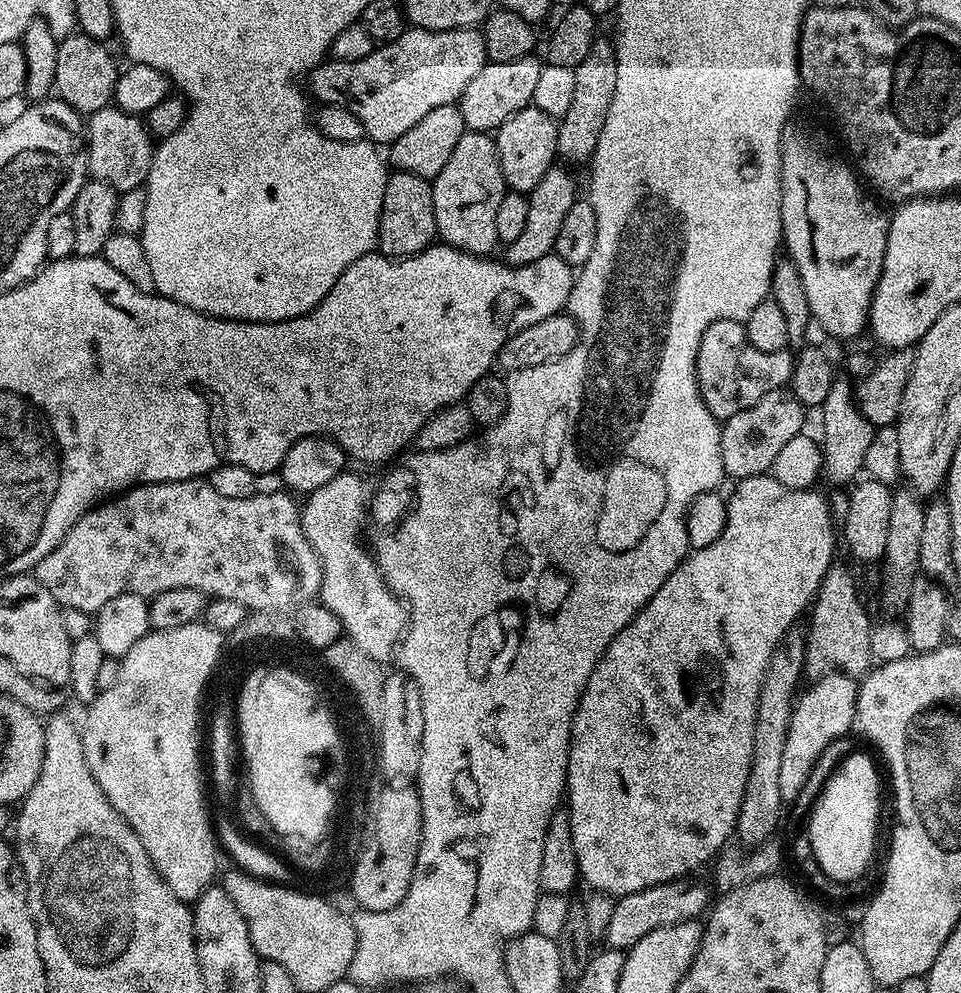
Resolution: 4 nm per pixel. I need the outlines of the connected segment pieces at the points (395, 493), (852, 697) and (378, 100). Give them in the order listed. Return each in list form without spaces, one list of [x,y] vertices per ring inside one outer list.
[[[400,466],[393,472],[388,472],[372,489],[368,480],[363,480],[356,472],[345,470],[330,478],[326,486],[318,486],[318,490],[307,493],[305,504],[300,508],[300,525],[306,536],[306,542],[318,554],[322,580],[318,593],[319,603],[327,606],[335,616],[340,619],[340,627],[343,635],[350,641],[351,647],[359,655],[372,662],[393,659],[398,645],[404,635],[404,629],[408,623],[408,613],[403,604],[388,591],[384,580],[380,577],[380,570],[371,551],[368,552],[360,545],[360,527],[364,524],[364,511],[367,510],[376,520],[385,520],[389,526],[395,525],[404,519],[414,500],[414,485],[412,473]]]
[[[830,672],[820,677],[811,685],[808,693],[797,699],[792,709],[790,730],[786,734],[786,750],[782,754],[782,771],[780,785],[782,798],[786,802],[792,799],[804,788],[812,767],[820,760],[820,755],[831,746],[835,740],[840,740],[857,723],[856,699],[858,680],[855,676],[848,676],[845,672]]]
[[[409,27],[398,38],[376,47],[358,62],[325,59],[307,73],[311,95],[325,104],[346,106],[362,122],[364,135],[377,146],[390,146],[410,126],[422,122],[430,110],[457,103],[466,85],[489,63],[486,42],[479,27],[435,32]]]

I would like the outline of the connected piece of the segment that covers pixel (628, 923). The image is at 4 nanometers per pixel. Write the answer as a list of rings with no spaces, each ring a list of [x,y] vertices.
[[[692,878],[672,880],[668,884],[650,886],[646,890],[626,894],[616,900],[614,914],[602,937],[603,943],[607,947],[621,950],[633,948],[643,936],[654,930],[671,924],[685,924],[687,920],[703,917],[709,904],[707,886],[695,884]]]

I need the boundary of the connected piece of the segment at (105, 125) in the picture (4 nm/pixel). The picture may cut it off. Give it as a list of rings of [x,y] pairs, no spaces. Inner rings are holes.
[[[115,106],[91,113],[86,120],[86,155],[91,179],[105,180],[117,193],[141,187],[142,174],[152,165],[153,137],[148,135],[145,121],[126,114]]]

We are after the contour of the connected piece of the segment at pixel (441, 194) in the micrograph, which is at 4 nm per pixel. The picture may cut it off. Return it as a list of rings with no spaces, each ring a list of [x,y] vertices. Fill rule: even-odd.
[[[465,130],[431,186],[437,237],[452,248],[487,257],[498,244],[498,205],[506,191],[495,139],[487,132]]]

